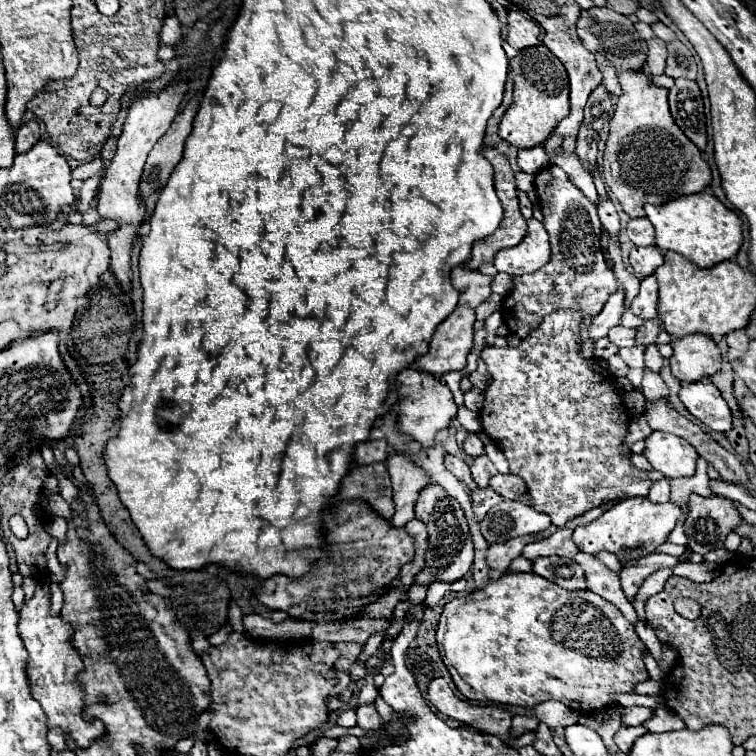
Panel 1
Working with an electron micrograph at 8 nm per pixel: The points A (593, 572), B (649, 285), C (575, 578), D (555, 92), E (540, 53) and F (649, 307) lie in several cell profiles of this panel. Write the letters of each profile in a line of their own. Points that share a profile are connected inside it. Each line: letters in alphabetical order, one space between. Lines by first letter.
A
B F
C
D E

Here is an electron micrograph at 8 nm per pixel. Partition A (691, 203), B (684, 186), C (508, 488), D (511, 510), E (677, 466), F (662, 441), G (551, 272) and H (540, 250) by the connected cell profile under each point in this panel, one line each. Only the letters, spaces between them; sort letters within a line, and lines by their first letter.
A
B
C
D
E F
G
H

